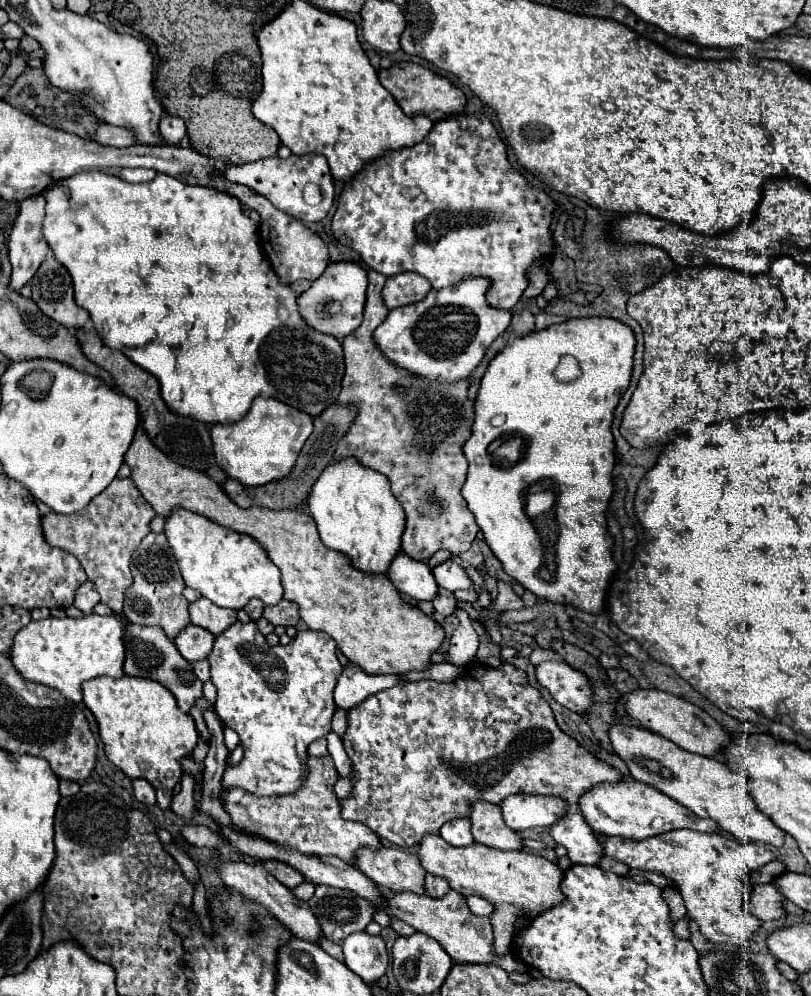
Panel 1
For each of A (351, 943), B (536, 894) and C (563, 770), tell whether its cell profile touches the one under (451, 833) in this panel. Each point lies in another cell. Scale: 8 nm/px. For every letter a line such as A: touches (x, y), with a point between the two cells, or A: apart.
A: apart
B: touches (452, 844)
C: touches (452, 819)

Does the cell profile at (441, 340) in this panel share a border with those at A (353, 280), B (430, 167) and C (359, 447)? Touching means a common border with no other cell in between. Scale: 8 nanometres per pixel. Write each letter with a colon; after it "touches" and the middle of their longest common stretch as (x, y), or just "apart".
A: apart
B: touches (484, 294)
C: touches (403, 367)

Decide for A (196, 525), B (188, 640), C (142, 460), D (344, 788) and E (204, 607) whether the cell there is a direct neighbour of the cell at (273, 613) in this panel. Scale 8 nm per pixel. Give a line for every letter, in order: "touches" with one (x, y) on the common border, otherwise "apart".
A: touches (274, 604)
B: apart
C: touches (296, 603)
D: apart
E: apart

